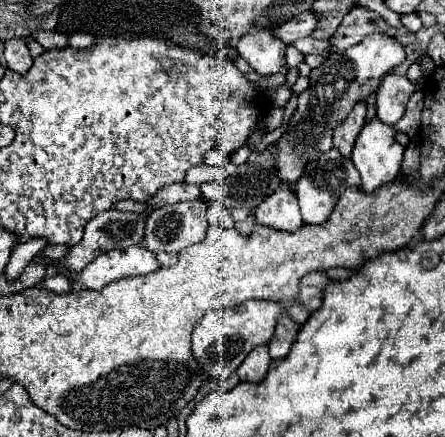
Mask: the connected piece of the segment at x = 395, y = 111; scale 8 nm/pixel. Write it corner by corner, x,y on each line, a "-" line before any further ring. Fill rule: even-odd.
385,76
377,90
377,118
393,126
405,114
405,106
417,88
405,76

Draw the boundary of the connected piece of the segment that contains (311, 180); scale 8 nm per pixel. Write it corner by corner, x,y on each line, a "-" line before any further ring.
337,148
325,152
319,160
305,166
303,176
293,184
293,192
301,206
301,216
305,224
323,224
329,220
337,200
347,188
359,188
359,172
355,170
351,158
343,158

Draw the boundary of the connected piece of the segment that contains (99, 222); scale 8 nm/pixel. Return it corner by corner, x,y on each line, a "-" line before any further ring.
107,210
107,212
97,214
85,226
85,234
83,234
81,242
75,244
73,248
69,248
67,256
61,260
61,266
69,266
69,270
83,270
89,262
93,262
93,258
97,258
97,254
105,254
109,250
123,250
127,246
139,244
145,234
145,222
147,222
145,214
117,212
117,210

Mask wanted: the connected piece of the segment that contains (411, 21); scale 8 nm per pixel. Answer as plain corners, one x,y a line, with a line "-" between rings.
415,12
401,14
401,22
403,22
405,28
409,28
409,30
413,30
413,32
419,32
419,30
423,28
423,24
421,24
421,20
419,20
419,16
417,16

